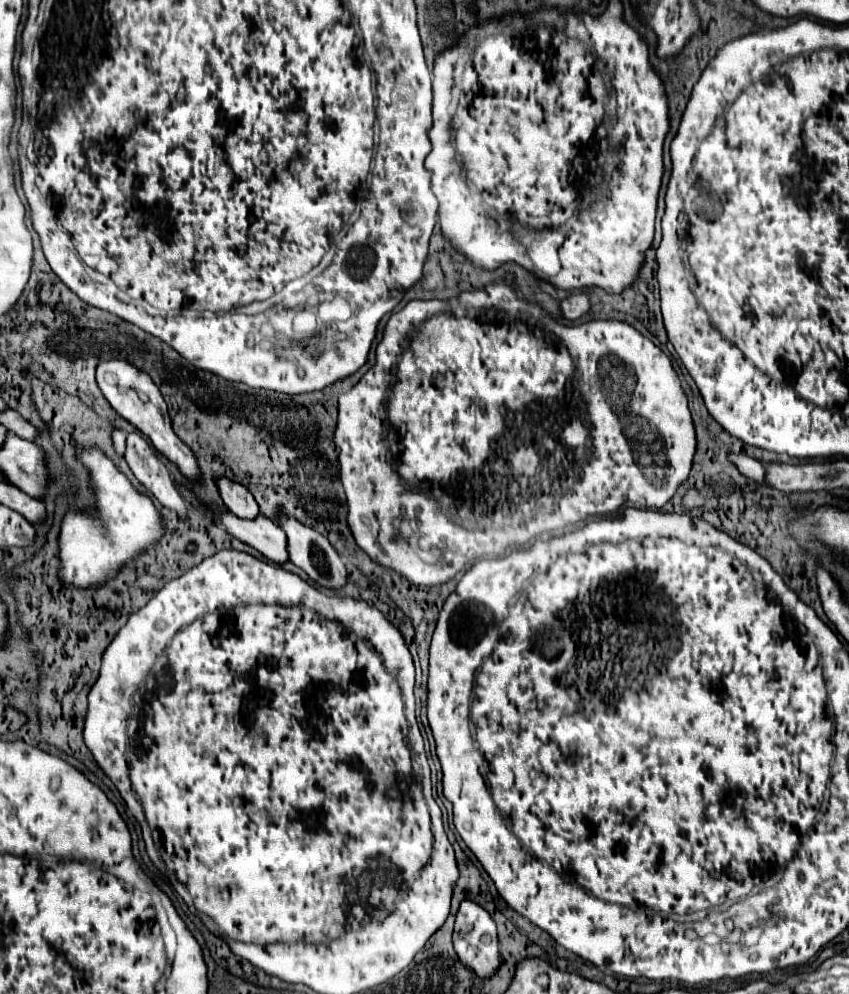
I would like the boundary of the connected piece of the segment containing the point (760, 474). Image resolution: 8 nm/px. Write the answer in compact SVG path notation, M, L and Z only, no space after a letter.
M730 454L730 460L738 466L738 470L740 470L744 476L748 476L748 478L752 478L752 480L764 484L766 468L764 468L762 462L754 460L754 458L746 456L746 454Z

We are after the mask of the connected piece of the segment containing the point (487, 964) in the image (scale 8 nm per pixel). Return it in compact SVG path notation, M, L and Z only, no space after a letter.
M464 900L456 914L454 946L460 962L470 966L478 978L490 978L498 968L498 938L494 920L476 902Z

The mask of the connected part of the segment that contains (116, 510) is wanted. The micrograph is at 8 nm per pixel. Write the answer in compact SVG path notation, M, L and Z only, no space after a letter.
M80 448L78 458L82 458L92 474L98 496L98 512L82 514L70 510L66 514L60 530L60 578L66 584L76 584L80 588L96 588L108 578L114 578L122 564L134 560L146 546L158 542L164 534L164 520L152 500L140 494L102 450Z

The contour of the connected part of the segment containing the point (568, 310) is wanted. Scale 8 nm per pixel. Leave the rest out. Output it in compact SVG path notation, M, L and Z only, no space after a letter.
M586 292L570 294L568 298L562 300L562 316L568 320L576 320L590 310L590 304L592 304L590 294L586 294Z

